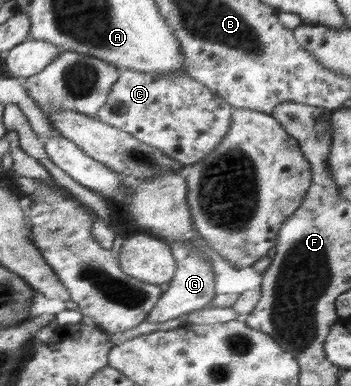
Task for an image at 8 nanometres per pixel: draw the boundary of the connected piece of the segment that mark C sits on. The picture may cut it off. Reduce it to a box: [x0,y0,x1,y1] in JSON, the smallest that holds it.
[97,70,235,166]

